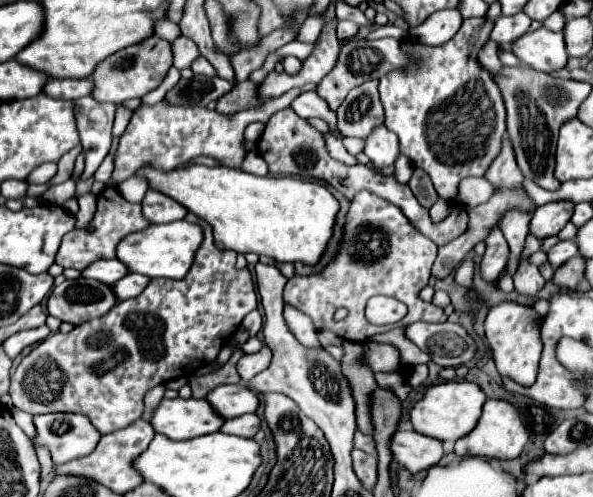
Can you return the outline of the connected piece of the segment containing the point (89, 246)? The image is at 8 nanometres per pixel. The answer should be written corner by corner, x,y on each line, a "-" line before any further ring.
103,189
99,193
99,199
97,199
97,211
95,211
95,217
91,221
91,227
93,231
87,231
87,229
79,229
75,227
73,231
69,231
65,237
63,237
63,243
61,243
61,249
57,253
57,259
55,263
61,265
63,269
67,267
73,267
73,269
83,269
87,267
89,263
97,261
97,259
115,259
115,247
119,243
119,239
123,239
125,235
129,233
135,233
135,231
141,231
145,229
149,223
143,221
143,215
141,215
141,207
139,205
133,205
133,203
127,203
117,189

